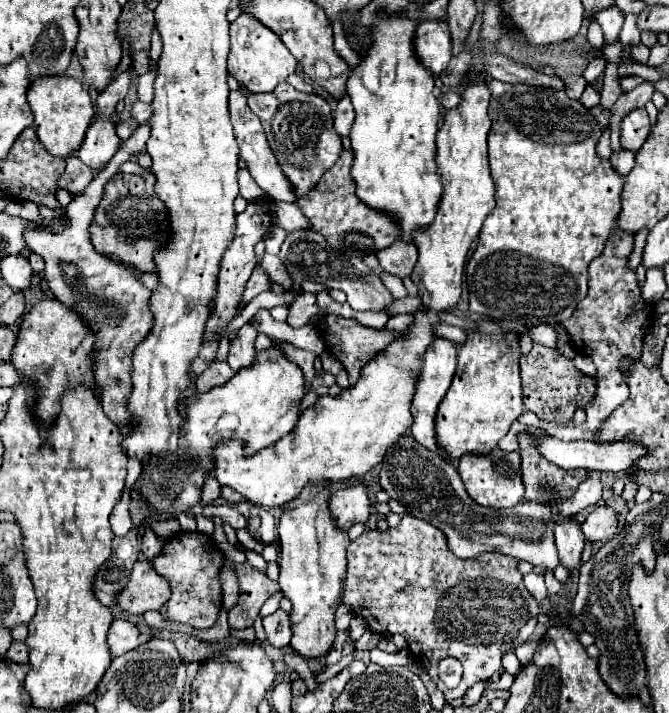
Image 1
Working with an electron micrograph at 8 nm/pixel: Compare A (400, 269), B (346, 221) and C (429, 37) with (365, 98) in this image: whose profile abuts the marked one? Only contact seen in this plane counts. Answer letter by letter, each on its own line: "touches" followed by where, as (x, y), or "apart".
A: touches (405, 241)
B: touches (365, 203)
C: touches (416, 56)

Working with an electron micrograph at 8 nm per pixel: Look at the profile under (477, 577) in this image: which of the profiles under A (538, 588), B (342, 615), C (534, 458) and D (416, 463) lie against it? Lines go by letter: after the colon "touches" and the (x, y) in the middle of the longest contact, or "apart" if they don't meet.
A: touches (528, 590)
B: touches (348, 607)
C: apart
D: touches (451, 549)

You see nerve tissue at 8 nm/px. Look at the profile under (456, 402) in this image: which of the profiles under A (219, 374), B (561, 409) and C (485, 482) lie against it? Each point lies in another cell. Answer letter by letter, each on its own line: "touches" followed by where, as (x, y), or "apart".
A: apart
B: touches (520, 383)
C: touches (476, 454)

